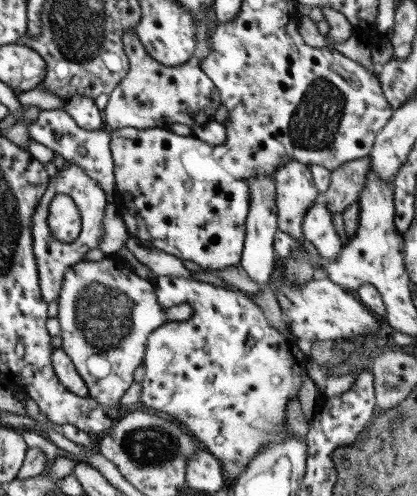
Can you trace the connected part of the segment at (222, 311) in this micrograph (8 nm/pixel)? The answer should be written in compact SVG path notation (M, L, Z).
M157 276L153 279L153 285L156 290L156 299L158 304L163 308L174 308L182 304L188 304L193 308L194 314L184 321L166 321L162 326L159 326L148 337L146 352L144 356L144 372L145 379L141 381L142 392L140 397L141 404L149 408L150 412L165 415L184 423L188 432L193 435L203 448L209 450L221 462L223 470L228 472L228 476L234 479L250 464L250 461L257 456L261 450L273 442L278 444L287 438L287 429L285 423L286 404L293 398L297 398L298 391L302 388L302 382L309 378L309 373L306 366L310 360L309 356L303 353L299 348L296 348L294 343L291 343L285 334L276 330L265 317L263 309L256 305L252 299L248 298L247 294L232 287L230 283L226 283L225 288L205 284L204 282L190 279L178 278L177 276Z

